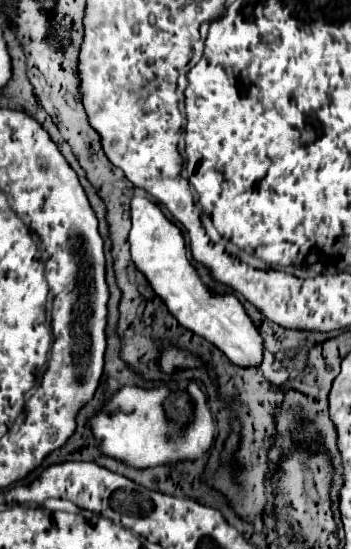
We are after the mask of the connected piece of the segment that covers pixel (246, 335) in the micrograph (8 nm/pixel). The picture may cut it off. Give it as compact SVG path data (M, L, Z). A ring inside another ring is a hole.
M150 198L132 200L130 240L136 268L146 276L152 290L158 292L158 296L164 300L168 312L184 328L212 342L240 368L254 368L264 362L264 340L256 324L244 312L244 306L234 294L228 294L228 298L210 298L208 288L200 282L200 274L188 258L180 228L172 224Z

